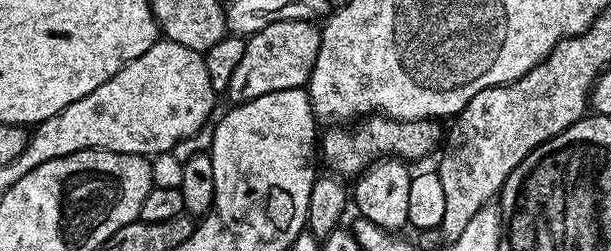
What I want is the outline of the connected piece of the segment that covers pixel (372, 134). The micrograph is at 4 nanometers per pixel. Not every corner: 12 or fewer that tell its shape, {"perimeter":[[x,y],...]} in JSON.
{"perimeter":[[371,114],[320,136],[331,173],[357,177],[379,158],[422,160],[433,119]]}

